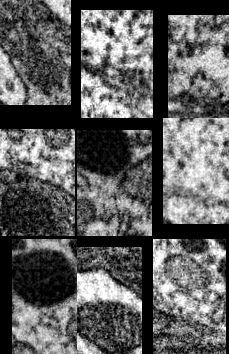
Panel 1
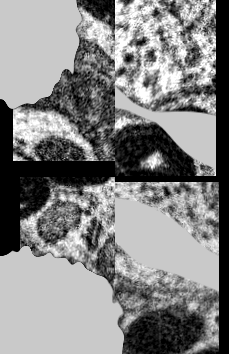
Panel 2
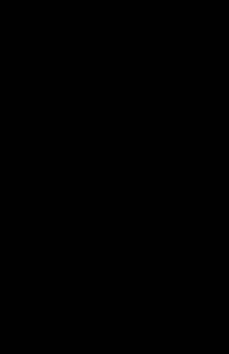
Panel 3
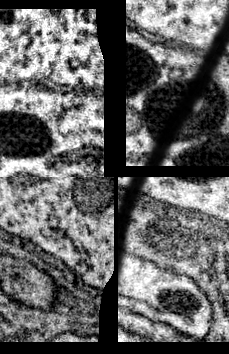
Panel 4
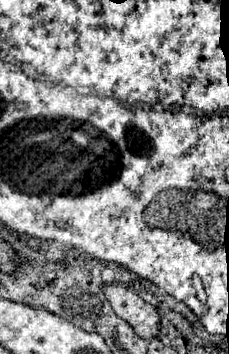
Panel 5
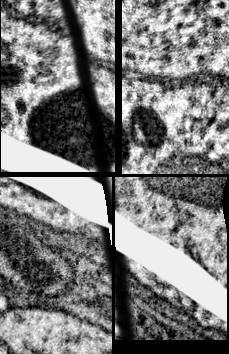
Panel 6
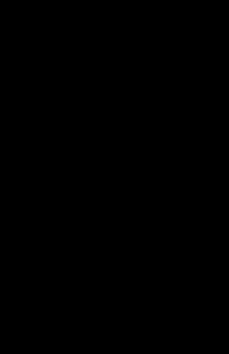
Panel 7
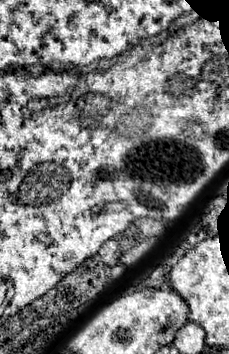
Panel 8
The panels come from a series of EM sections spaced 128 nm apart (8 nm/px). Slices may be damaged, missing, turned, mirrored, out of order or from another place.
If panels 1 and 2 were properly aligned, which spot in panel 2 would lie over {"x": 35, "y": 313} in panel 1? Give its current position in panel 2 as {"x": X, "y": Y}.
{"x": 110, "y": 23}

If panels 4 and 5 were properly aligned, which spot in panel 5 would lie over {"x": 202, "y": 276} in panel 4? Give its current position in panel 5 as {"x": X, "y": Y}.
{"x": 93, "y": 327}

